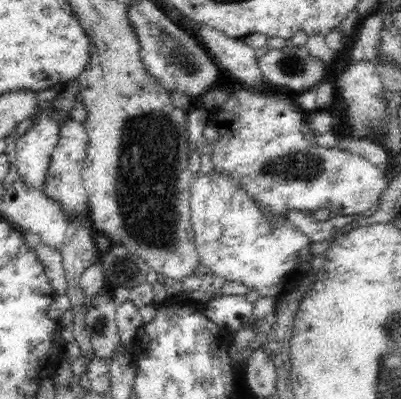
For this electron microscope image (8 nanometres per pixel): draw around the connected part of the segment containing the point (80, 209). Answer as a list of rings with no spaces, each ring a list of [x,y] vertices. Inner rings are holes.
[[[70,118],[70,121],[64,121],[59,125],[59,132],[59,141],[56,150],[53,152],[48,171],[46,171],[46,180],[41,187],[41,191],[61,205],[61,209],[69,218],[69,221],[80,217],[80,215],[89,217],[88,194],[81,175],[86,149],[88,149],[88,134],[86,134],[83,123],[79,123],[72,118]]]

